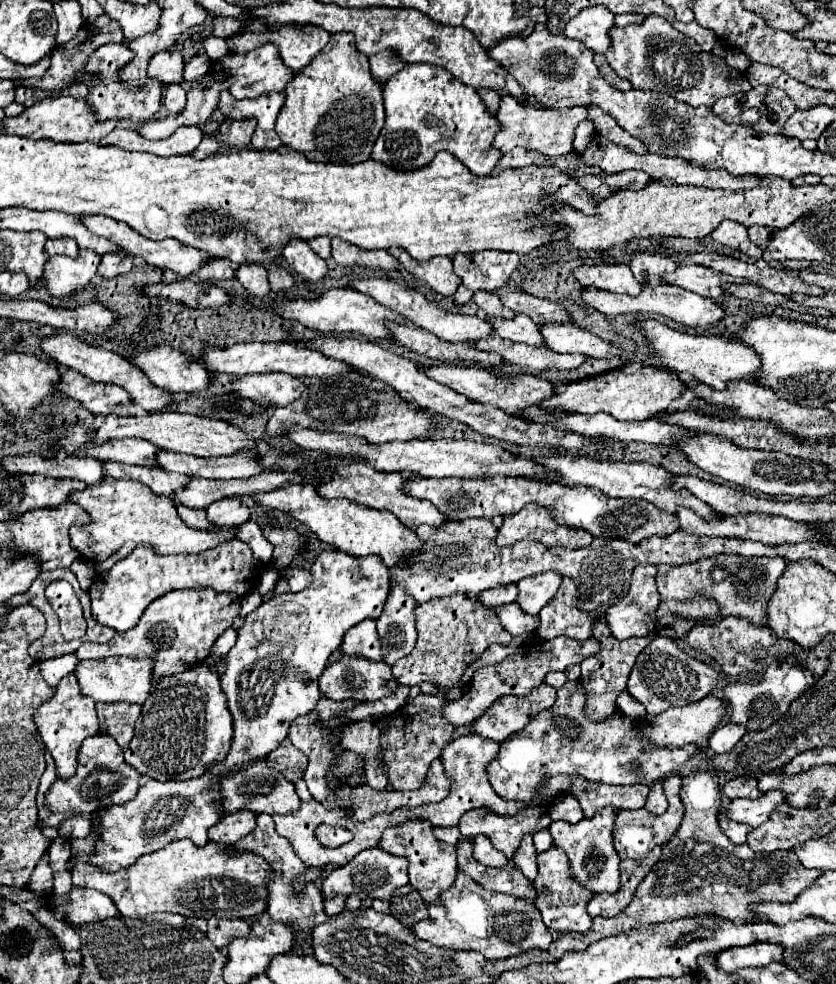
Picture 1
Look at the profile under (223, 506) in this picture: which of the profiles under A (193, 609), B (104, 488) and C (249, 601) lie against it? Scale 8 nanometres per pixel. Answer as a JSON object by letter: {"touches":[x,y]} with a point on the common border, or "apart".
{"A":"apart","B":{"touches":[227,526]},"C":"apart"}

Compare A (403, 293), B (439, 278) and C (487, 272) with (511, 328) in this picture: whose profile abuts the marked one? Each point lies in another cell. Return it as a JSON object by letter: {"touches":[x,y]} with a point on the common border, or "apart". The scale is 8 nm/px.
{"A":{"touches":[488,323]},"B":"apart","C":"apart"}

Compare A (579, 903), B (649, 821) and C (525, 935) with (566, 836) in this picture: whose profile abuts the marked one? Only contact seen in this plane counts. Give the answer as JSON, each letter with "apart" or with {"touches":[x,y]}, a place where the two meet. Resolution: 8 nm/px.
{"A":{"touches":[571,869]},"B":{"touches":[612,840]},"C":"apart"}

